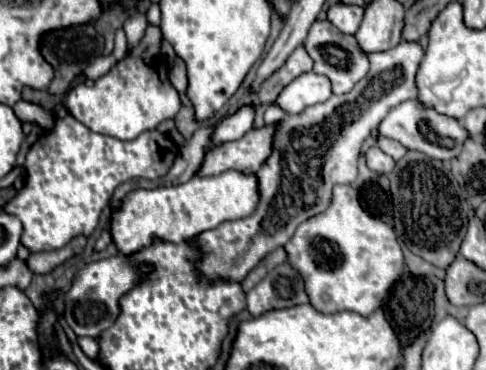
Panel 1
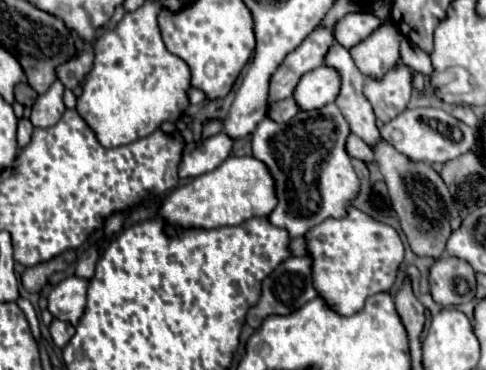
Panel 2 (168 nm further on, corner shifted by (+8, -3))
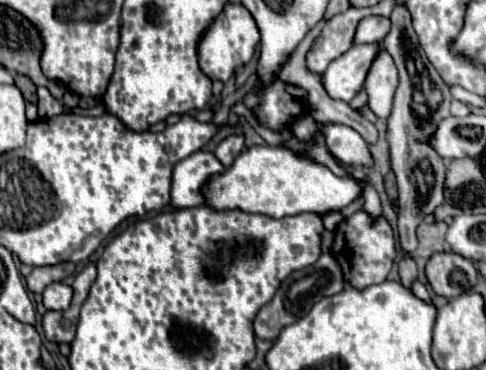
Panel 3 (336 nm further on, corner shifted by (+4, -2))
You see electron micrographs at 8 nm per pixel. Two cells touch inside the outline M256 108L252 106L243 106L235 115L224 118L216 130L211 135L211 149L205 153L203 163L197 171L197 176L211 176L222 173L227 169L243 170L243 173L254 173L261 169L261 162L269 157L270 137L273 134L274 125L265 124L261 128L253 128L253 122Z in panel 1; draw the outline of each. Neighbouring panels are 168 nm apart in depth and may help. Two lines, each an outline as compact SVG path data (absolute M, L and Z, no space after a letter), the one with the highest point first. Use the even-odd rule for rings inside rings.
M243 106L235 115L224 118L211 135L211 146L221 146L242 139L253 129L253 122L257 121L254 112L257 112L256 108Z
M265 124L261 128L251 129L239 141L211 147L205 153L203 163L196 175L217 175L227 169L257 174L261 169L261 162L269 157L270 137L273 130L273 124Z

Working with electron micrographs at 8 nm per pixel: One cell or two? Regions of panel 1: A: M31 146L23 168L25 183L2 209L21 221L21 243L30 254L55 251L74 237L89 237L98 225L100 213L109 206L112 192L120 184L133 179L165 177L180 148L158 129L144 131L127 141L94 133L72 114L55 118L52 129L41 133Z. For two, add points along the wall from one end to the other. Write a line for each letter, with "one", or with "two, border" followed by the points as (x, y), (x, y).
A: one

